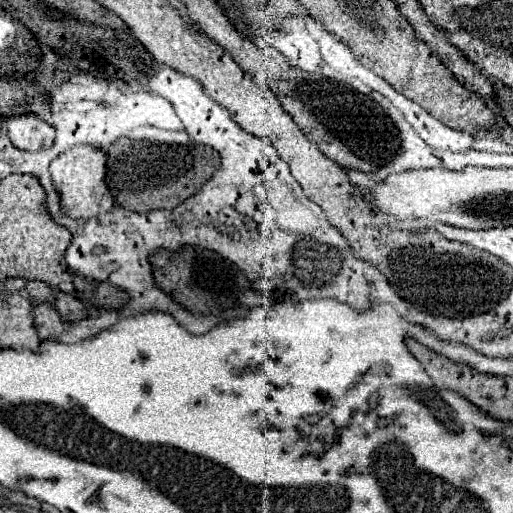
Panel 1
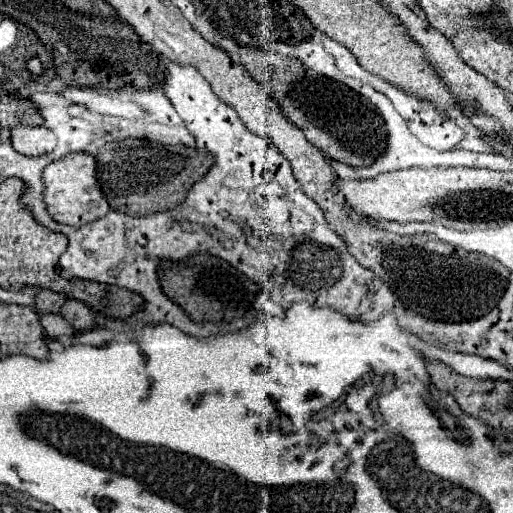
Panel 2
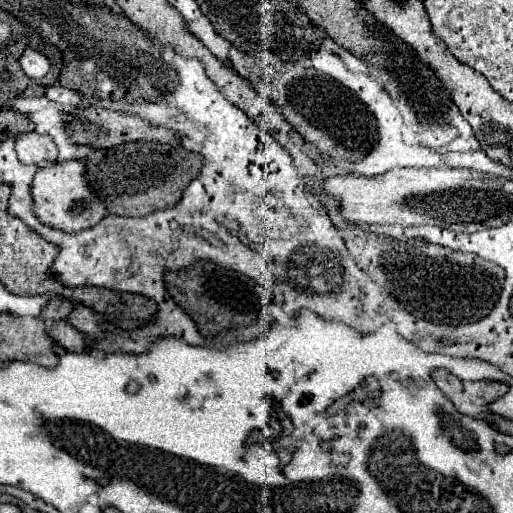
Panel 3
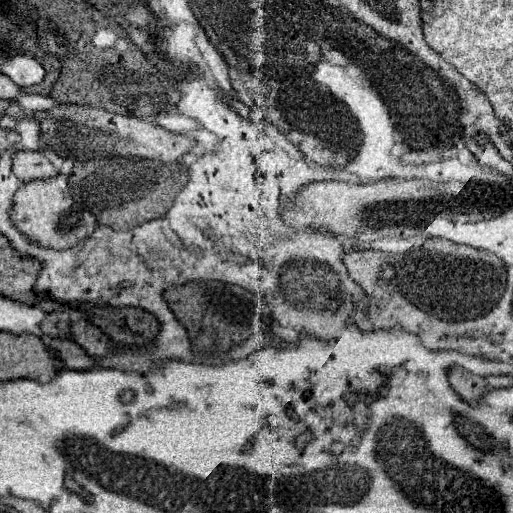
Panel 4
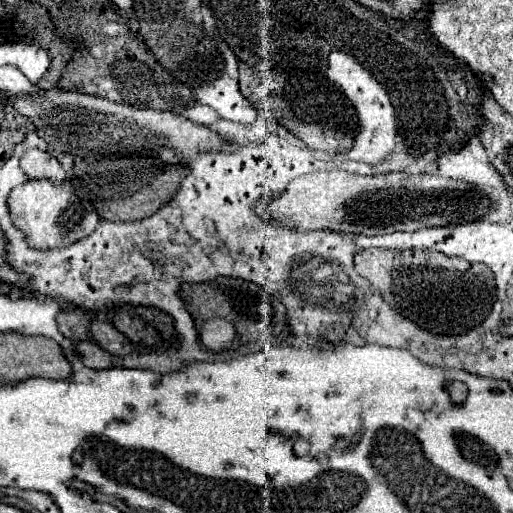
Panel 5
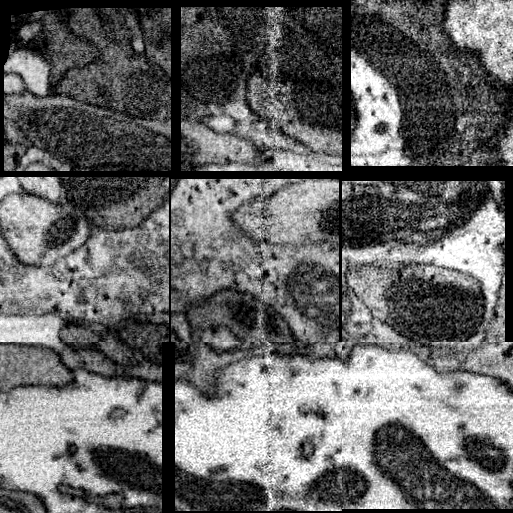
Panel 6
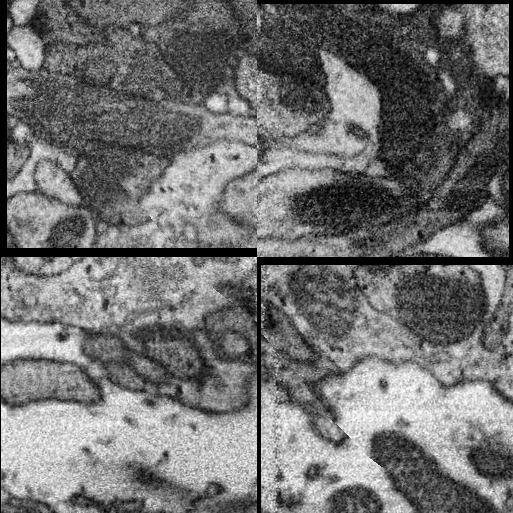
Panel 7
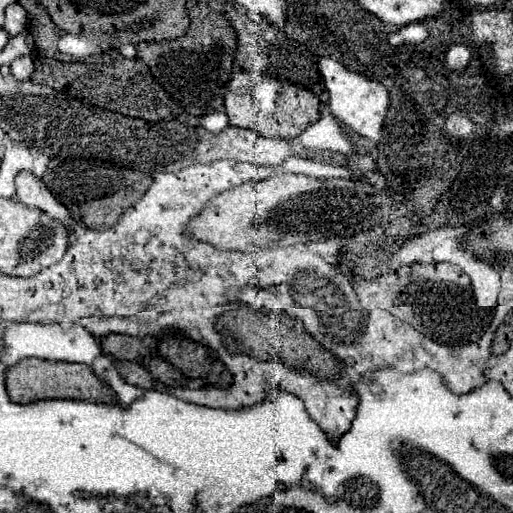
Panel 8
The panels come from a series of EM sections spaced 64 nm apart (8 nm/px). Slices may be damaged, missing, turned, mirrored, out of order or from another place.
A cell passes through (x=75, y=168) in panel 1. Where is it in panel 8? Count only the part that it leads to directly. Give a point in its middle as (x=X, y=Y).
(x=19, y=242)

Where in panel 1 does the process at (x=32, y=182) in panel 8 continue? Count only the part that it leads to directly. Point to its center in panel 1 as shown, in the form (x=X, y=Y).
(x=26, y=132)

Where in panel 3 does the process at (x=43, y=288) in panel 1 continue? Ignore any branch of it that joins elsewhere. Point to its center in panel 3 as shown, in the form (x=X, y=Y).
(x=58, y=311)

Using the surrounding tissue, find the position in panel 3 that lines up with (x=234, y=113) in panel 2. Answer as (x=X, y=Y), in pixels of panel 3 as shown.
(x=234, y=113)

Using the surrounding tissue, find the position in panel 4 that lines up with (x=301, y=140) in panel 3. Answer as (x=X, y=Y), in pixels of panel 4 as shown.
(x=294, y=149)

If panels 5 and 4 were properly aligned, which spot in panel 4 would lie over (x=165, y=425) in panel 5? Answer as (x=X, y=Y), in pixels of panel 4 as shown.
(x=158, y=434)

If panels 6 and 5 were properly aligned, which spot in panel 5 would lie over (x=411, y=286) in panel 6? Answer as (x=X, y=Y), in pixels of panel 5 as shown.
(x=420, y=277)

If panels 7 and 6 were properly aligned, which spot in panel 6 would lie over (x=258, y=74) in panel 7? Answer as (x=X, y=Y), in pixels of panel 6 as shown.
(x=278, y=84)

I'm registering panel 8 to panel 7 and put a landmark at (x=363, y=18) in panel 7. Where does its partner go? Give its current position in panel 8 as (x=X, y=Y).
(x=364, y=22)

